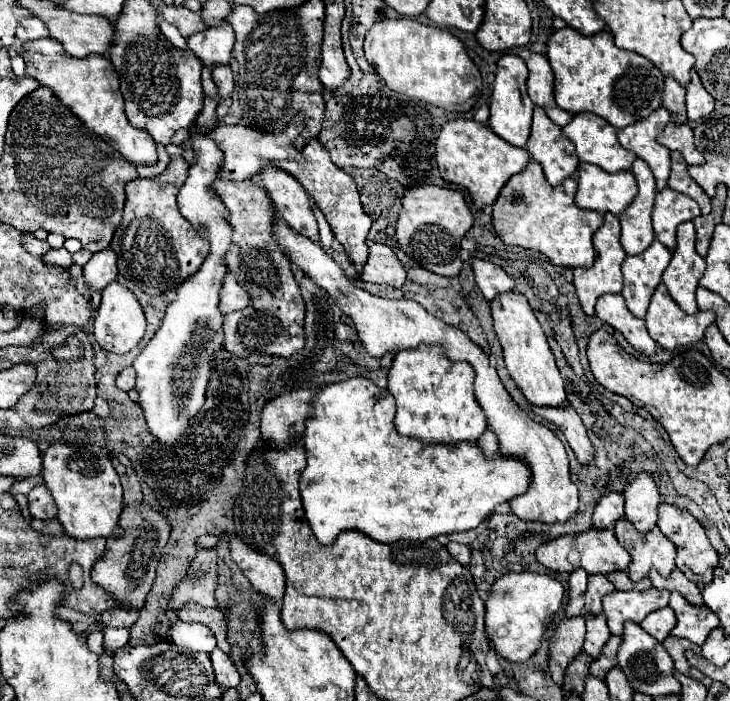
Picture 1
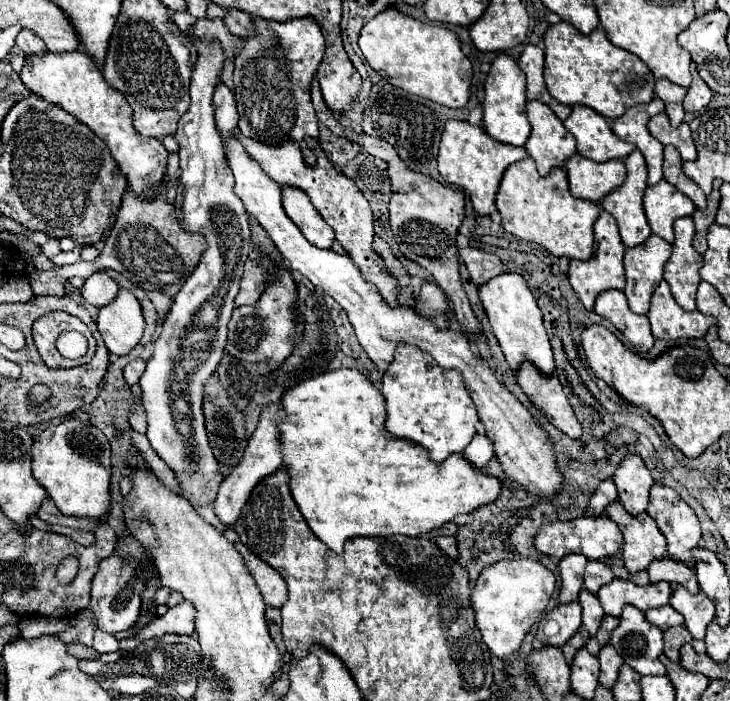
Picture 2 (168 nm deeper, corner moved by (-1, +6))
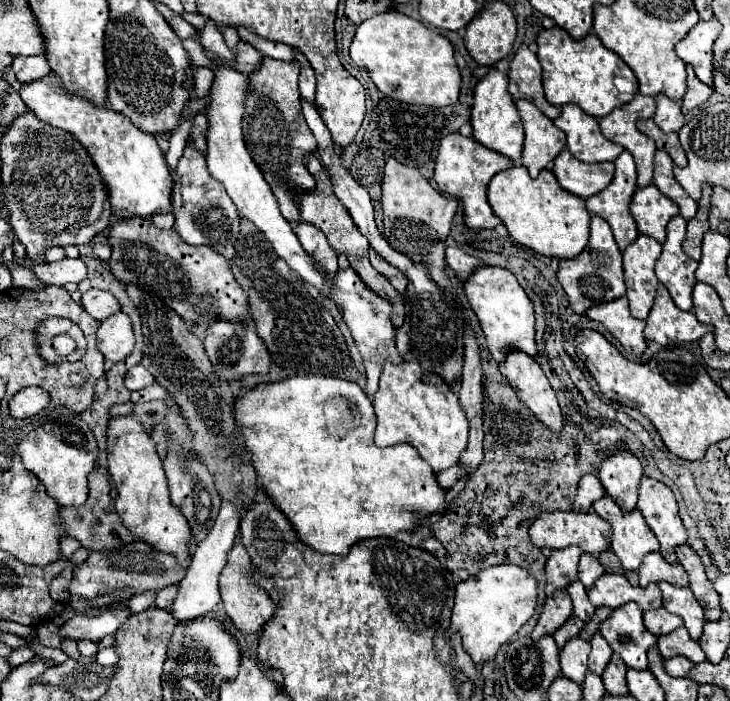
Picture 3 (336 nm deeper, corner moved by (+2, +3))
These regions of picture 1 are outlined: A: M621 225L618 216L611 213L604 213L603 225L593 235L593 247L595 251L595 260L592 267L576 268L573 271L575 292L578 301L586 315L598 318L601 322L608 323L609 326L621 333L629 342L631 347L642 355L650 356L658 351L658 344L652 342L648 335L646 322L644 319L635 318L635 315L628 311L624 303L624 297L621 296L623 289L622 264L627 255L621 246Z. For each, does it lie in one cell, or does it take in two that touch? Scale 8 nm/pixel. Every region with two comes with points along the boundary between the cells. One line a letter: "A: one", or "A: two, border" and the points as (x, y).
A: two, border (619, 294), (603, 294), (595, 302), (595, 316)

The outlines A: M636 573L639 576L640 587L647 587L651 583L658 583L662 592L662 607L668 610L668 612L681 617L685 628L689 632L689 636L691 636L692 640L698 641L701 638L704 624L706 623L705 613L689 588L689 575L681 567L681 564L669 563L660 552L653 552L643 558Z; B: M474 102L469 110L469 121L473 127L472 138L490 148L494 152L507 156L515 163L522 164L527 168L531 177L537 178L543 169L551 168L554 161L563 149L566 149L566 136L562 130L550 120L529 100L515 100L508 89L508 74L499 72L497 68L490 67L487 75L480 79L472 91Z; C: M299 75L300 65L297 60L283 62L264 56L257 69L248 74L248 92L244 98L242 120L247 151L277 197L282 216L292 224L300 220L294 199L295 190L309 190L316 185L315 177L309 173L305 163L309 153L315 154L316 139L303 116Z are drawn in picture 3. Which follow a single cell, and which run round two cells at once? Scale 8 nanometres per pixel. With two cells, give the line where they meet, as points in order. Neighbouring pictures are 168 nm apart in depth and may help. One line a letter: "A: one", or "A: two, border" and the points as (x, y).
A: two, border (658, 583), (664, 580), (675, 585), (688, 587)
B: two, border (515, 100), (514, 106), (523, 126), (523, 144), (519, 162)
C: one

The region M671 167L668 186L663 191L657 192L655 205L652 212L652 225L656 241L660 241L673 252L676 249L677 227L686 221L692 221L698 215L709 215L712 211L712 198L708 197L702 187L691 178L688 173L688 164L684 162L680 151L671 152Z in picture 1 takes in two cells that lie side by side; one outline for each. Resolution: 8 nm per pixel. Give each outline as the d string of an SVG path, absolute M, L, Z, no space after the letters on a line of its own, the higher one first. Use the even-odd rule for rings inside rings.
M680 151L671 152L671 167L668 186L675 192L683 193L688 197L692 197L699 204L701 214L709 215L712 211L712 198L708 197L702 187L691 178L688 173L688 164L684 162Z
M669 186L657 192L652 212L652 225L656 241L660 241L673 252L676 249L677 227L692 221L701 214L699 204L683 193L675 192Z

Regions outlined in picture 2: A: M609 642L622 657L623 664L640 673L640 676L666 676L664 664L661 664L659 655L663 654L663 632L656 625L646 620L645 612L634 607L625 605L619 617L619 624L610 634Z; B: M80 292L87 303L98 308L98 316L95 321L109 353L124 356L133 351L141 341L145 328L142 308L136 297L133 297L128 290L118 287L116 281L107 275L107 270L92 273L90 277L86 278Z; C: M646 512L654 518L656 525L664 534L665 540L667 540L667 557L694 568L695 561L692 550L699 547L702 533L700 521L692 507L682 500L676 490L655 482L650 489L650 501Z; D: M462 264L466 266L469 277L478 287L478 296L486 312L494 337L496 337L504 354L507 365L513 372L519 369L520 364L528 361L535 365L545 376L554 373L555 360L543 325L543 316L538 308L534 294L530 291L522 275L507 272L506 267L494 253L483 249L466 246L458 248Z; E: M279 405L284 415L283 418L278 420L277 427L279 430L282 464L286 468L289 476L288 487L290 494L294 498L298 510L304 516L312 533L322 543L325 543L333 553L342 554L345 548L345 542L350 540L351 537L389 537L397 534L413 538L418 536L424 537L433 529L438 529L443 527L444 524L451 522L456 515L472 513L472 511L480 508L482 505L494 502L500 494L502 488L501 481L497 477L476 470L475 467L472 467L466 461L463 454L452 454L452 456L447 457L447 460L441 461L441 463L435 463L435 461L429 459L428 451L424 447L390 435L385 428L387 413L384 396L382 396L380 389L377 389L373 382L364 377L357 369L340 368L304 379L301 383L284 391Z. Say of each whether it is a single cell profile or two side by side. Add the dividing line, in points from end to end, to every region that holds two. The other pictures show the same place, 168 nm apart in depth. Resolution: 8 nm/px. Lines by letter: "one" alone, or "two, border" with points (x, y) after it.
A: one
B: two, border (120, 287), (115, 298), (98, 310)
C: one
D: two, border (506, 272), (496, 274), (478, 287)
E: one

